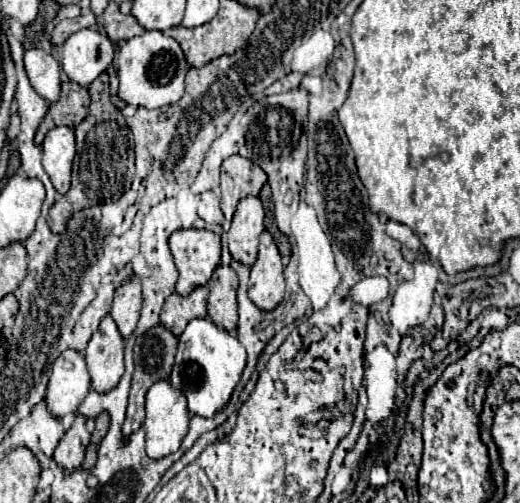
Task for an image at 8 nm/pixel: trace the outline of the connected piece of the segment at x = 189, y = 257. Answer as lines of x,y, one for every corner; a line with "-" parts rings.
191,227
191,229
173,231
169,237
169,249
171,249
173,261
179,271
179,279
177,279
177,287
175,287
179,295
189,295
195,287
205,285
211,279
211,275
221,259
219,235
215,235
213,231
207,231
207,229
193,229

